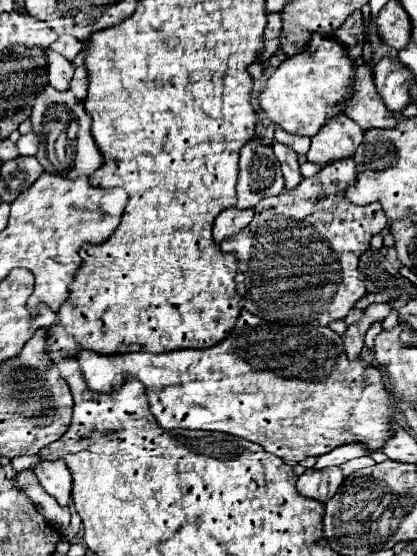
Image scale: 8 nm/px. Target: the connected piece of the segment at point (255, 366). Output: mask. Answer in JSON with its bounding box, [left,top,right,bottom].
[77,309,401,461]

